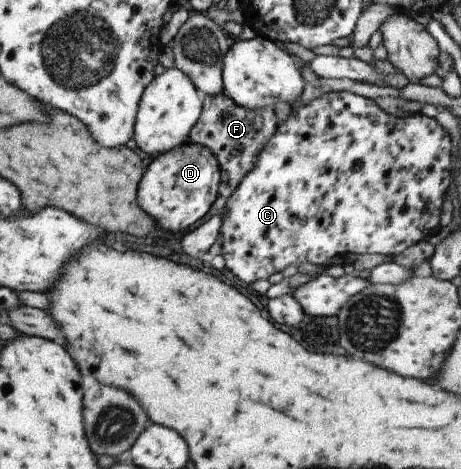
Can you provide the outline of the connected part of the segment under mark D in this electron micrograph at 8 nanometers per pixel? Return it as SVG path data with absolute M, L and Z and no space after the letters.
M188 141L156 155L137 184L136 202L166 232L184 232L202 217L217 197L219 164L205 146Z

